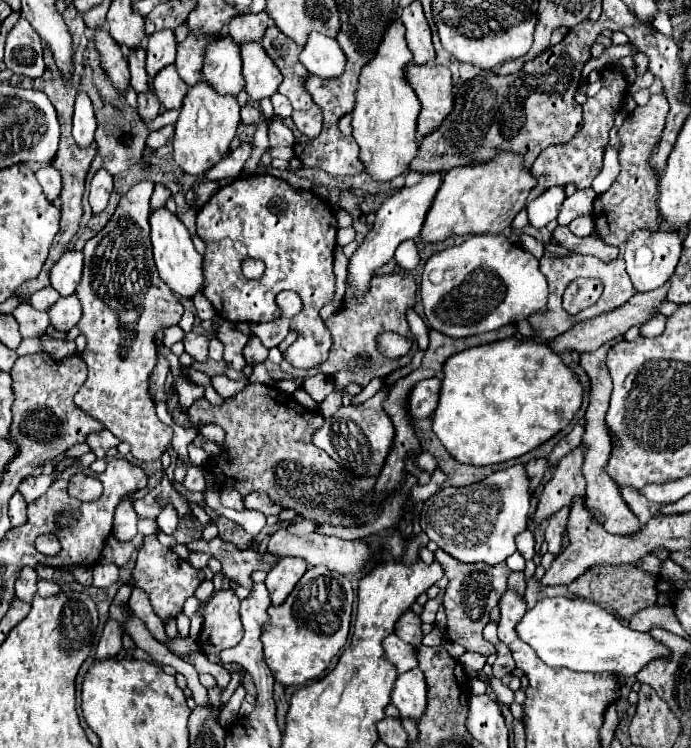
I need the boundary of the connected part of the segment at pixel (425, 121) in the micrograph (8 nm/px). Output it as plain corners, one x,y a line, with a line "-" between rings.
407,64
405,80
415,90
421,112
417,118
417,136
433,132
453,108
453,82
451,72
437,64

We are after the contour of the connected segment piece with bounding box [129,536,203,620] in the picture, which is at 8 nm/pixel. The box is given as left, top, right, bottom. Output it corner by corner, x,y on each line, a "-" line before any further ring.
145,536
145,542
139,550
139,556
137,556
137,564
133,568
133,574
131,574
131,580
129,580
129,586
131,588
143,588
151,600
151,606
153,610
163,618
175,618
181,608
183,608
183,602
195,592
195,588
201,584
203,580
203,574
199,572
199,576
179,576
181,572
181,558
171,550
171,548
165,548
157,536

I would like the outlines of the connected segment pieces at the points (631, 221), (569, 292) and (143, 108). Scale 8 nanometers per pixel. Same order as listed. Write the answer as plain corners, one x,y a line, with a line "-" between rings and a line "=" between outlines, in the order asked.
653,94
647,106
637,106
623,126
619,128
619,158
621,158
621,174
611,184
605,194
599,194
593,202
593,236
601,238
605,244
619,246
633,234
633,230
657,230
659,228
659,212
657,212
657,172
651,166
651,152
661,140
661,132
665,128
665,118
669,114
669,104
663,94
=
577,278
567,286
567,290
563,294
563,308
567,312
579,312
579,310
595,304
599,300
601,290
603,290
601,280
=
139,94
137,96
137,102
139,102
139,116
143,118
143,122
145,124
149,124
151,120
155,120
157,116
159,116
159,108
161,108
161,104
159,104
159,100
157,100
157,96
155,94

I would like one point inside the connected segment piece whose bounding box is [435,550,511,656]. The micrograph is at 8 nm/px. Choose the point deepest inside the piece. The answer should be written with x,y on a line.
474,590

